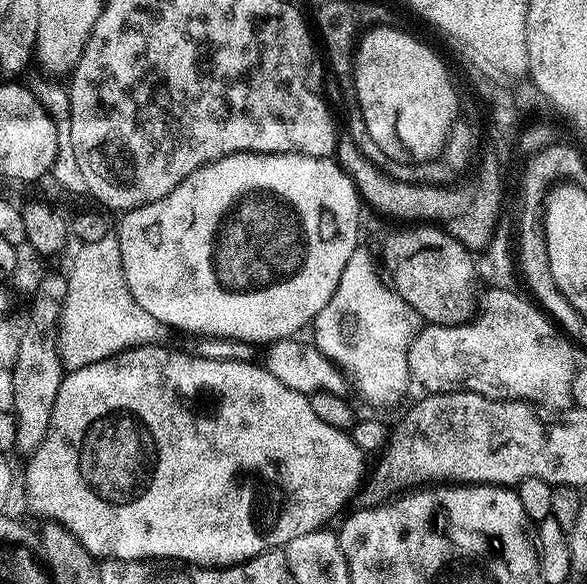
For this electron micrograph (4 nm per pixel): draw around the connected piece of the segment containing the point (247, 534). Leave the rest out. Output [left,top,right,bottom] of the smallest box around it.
[28,343,366,568]

